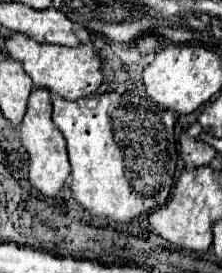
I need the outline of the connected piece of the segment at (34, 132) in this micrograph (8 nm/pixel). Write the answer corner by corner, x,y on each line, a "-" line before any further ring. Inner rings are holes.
34,89
28,99
28,111
20,127
20,141
30,155
28,161
28,181
44,197
52,199
60,193
66,179
70,177
70,161
66,155
66,141
62,133
52,123
52,99
46,89

